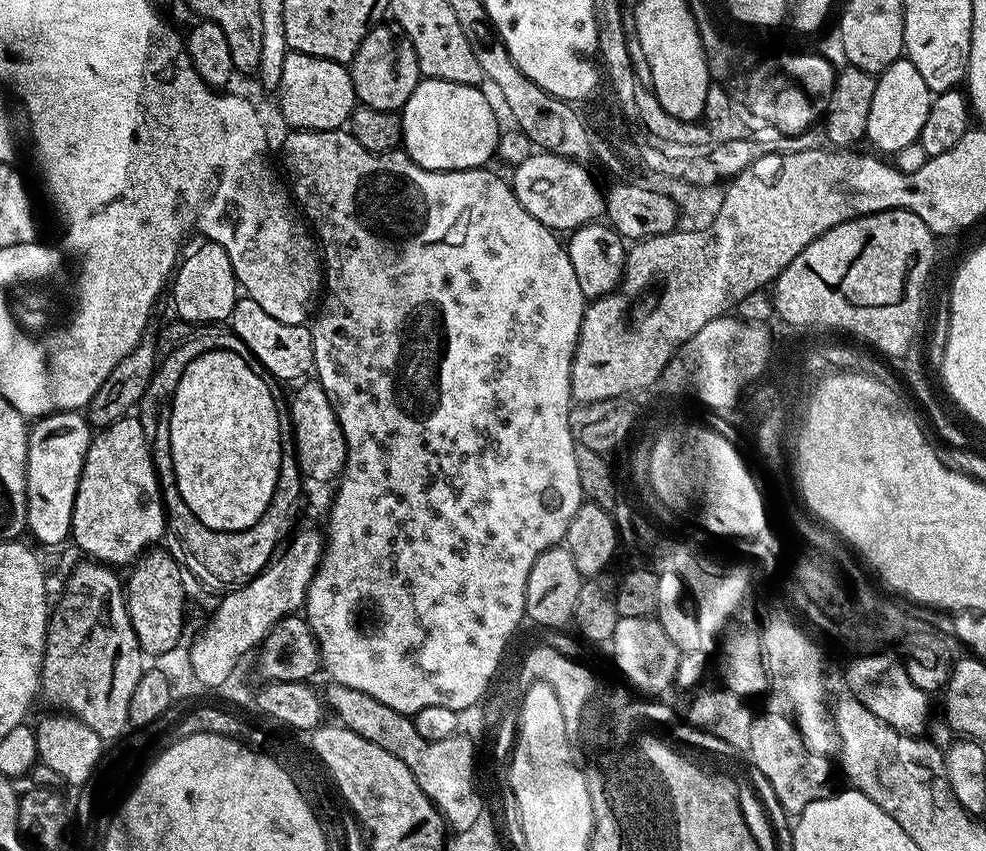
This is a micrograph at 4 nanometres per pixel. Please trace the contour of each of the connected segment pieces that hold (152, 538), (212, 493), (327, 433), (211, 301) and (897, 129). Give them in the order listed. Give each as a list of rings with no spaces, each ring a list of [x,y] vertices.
[[[124,415],[93,435],[86,462],[82,466],[78,494],[74,498],[71,543],[76,543],[85,552],[85,557],[109,566],[128,566],[139,560],[149,548],[161,543],[160,535],[166,527],[166,511],[155,466],[152,464],[150,437],[144,429],[143,419],[134,415]]]
[[[216,348],[213,352],[202,353],[198,358],[194,358],[194,362],[186,366],[170,401],[170,450],[173,452],[173,465],[176,468],[178,493],[182,494],[182,502],[186,502],[188,511],[195,521],[212,531],[240,531],[253,526],[262,514],[266,513],[274,495],[280,460],[278,406],[268,389],[268,380],[259,371],[257,372],[242,357],[231,356],[228,350]]]
[[[308,378],[297,387],[298,390],[293,391],[289,399],[288,407],[293,420],[299,468],[307,481],[312,480],[320,484],[335,483],[343,475],[345,460],[348,457],[345,435],[342,434],[336,410],[319,380]]]
[[[205,242],[201,248],[186,256],[179,261],[170,280],[170,297],[177,306],[177,317],[188,324],[208,324],[204,326],[219,325],[216,324],[219,320],[227,321],[238,299],[238,285],[230,254],[226,254],[220,244]]]
[[[907,58],[895,60],[889,68],[876,76],[876,89],[874,90],[874,102],[870,102],[870,118],[866,122],[868,131],[867,143],[872,143],[877,153],[889,154],[898,153],[903,147],[910,146],[911,143],[919,141],[922,134],[922,126],[926,126],[926,114],[930,114],[934,93],[926,86],[926,78],[918,74],[918,66]]]

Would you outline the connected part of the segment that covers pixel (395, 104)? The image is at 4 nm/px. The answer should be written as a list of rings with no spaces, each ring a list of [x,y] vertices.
[[[369,27],[350,65],[356,99],[366,106],[374,106],[374,110],[395,112],[403,109],[404,103],[422,79],[418,58],[414,54],[414,46],[401,28],[376,27]]]

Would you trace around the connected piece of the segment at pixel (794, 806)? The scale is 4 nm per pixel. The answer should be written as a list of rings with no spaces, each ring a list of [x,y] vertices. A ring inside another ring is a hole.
[[[760,712],[750,730],[750,746],[747,755],[752,756],[753,769],[761,772],[770,786],[767,791],[776,795],[776,800],[791,814],[799,814],[810,802],[833,795],[832,772],[834,765],[822,754],[812,752],[795,723],[780,712]],[[785,716],[785,717],[784,717]]]

